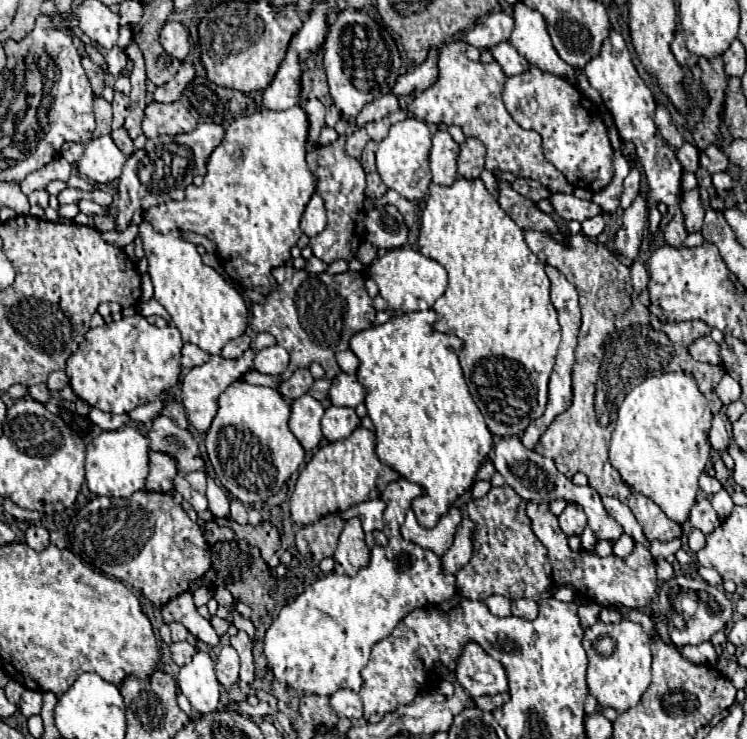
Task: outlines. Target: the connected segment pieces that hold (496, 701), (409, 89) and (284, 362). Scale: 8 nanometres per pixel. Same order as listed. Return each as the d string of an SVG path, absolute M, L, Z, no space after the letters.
M486 695L486 697L478 697L478 699L472 699L474 701L474 705L478 707L478 709L482 709L482 711L494 711L496 707L500 707L502 703L506 703L508 701L508 695L494 695L494 697L490 697L490 695Z
M438 47L430 49L428 59L420 67L416 67L414 71L410 71L406 75L400 75L392 93L398 95L398 97L416 95L416 93L426 91L430 85L434 85L434 81L438 79L438 65L436 65L438 53L440 53Z
M280 345L262 349L256 353L254 359L254 367L260 373L268 373L268 375L282 375L288 367L288 351Z

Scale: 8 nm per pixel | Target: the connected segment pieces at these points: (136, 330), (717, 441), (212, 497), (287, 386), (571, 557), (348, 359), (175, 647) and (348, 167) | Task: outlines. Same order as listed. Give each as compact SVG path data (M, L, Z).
M136 311L120 321L90 329L78 351L68 359L66 373L74 393L92 407L108 413L128 413L178 383L180 351L182 339L174 325L160 329Z
M714 415L712 429L710 429L710 445L712 445L712 449L722 453L722 451L728 449L728 443L730 443L730 437L726 433L726 427L724 427L720 415Z
M208 477L208 489L206 489L206 499L210 505L210 511L214 513L214 517L228 517L230 509L228 509L228 495L222 487L218 487L214 483L212 477Z
M296 369L294 375L288 381L280 383L278 391L286 399L298 399L298 397L302 397L302 395L308 393L308 389L312 387L312 383L314 383L314 377L310 375L308 369Z
M528 503L528 517L532 519L532 529L540 543L548 549L548 557L552 563L552 575L556 575L558 583L572 587L576 593L588 597L590 601L604 603L604 605L616 605L616 607L628 607L628 609L642 609L648 607L652 597L658 589L658 577L656 577L656 563L650 551L642 545L636 545L634 551L620 559L616 555L598 557L594 551L570 551L566 535L562 533L558 519L550 513L548 505L544 503Z
M348 349L348 351L342 351L342 353L338 353L338 365L340 365L340 369L344 371L344 373L350 373L350 375L354 375L356 371L358 371L358 365L360 365L360 361L358 361L358 357Z
M180 641L180 643L172 643L170 645L170 651L172 651L172 659L182 667L182 665L186 665L186 663L190 663L190 659L194 657L194 653L196 653L196 649L194 649L194 645L192 643L188 643L188 641Z
M338 137L336 143L328 147L316 147L306 155L306 163L316 177L316 193L324 199L326 215L328 215L326 229L310 239L312 253L324 263L332 263L336 259L344 259L344 261L354 259L358 245L362 237L365 237L366 212L363 203L366 179L364 179L362 165L344 153L344 143L346 137Z

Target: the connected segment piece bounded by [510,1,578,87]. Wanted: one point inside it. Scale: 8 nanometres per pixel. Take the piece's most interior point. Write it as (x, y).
(530, 36)

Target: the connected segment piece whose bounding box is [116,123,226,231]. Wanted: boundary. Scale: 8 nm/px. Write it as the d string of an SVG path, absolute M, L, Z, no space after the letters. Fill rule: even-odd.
M200 123L194 131L182 135L160 135L156 139L148 139L146 147L134 151L120 175L118 189L118 217L116 231L124 231L130 225L132 213L136 207L148 209L168 199L184 199L184 187L192 183L196 175L206 173L206 159L216 149L216 145L224 139L224 127L218 123Z

